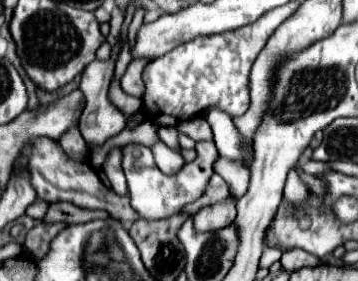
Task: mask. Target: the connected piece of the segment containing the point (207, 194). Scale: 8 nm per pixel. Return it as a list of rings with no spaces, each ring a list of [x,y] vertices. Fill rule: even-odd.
[[[214,173],[211,177],[211,183],[207,185],[204,194],[197,201],[187,204],[187,207],[183,209],[183,213],[191,213],[193,215],[195,211],[199,211],[203,207],[223,201],[230,196],[230,191],[229,185],[223,178]]]

